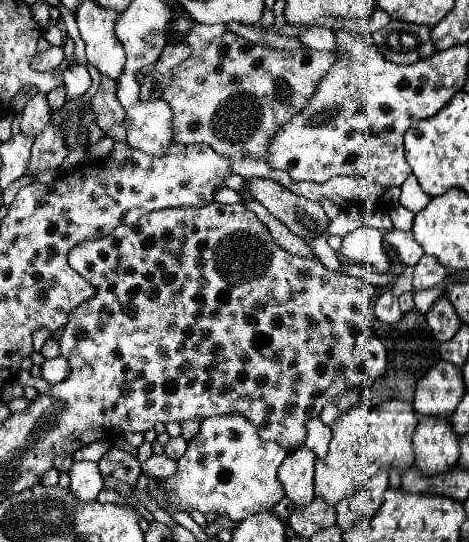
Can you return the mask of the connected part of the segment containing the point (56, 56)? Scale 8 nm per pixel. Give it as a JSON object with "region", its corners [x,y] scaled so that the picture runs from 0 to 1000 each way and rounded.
{"region":[[[102,87],[98,94],[77,98],[77,105],[68,109],[64,120],[72,131],[111,131],[132,116],[132,109],[136,109],[132,87]]]}

